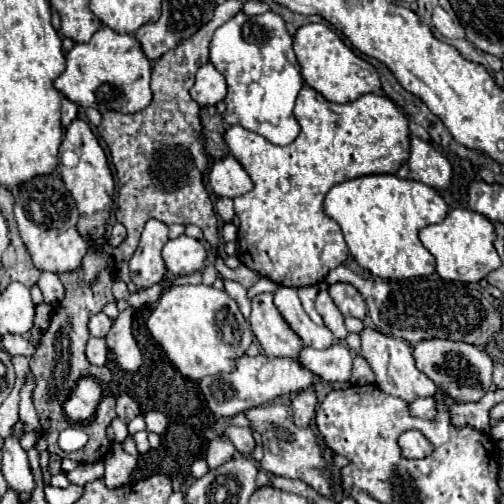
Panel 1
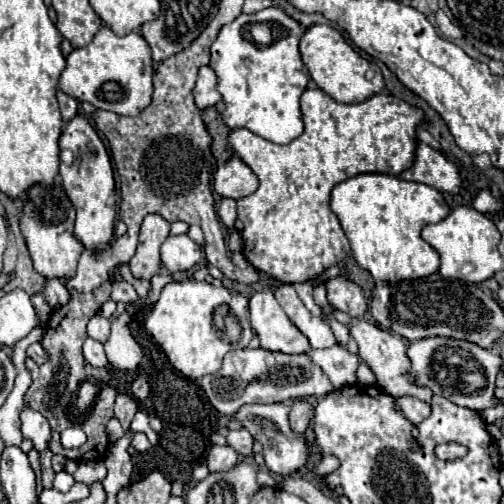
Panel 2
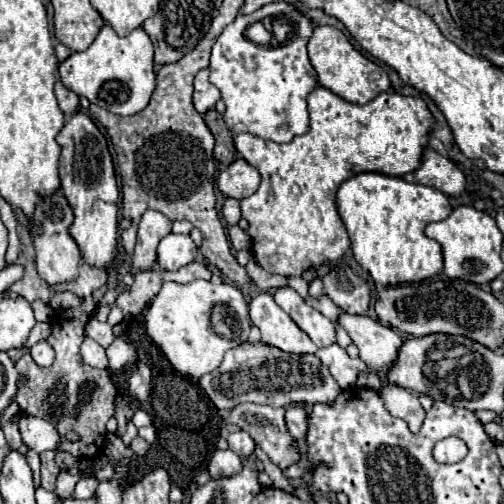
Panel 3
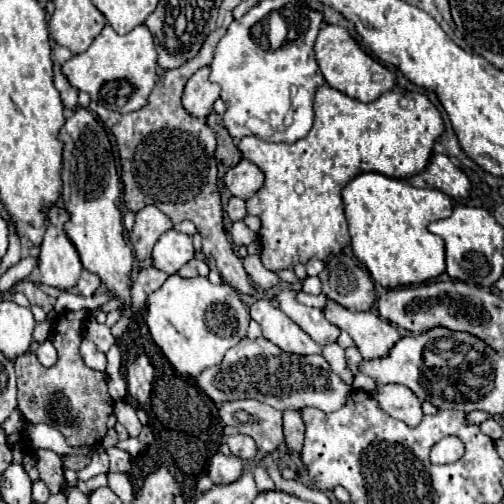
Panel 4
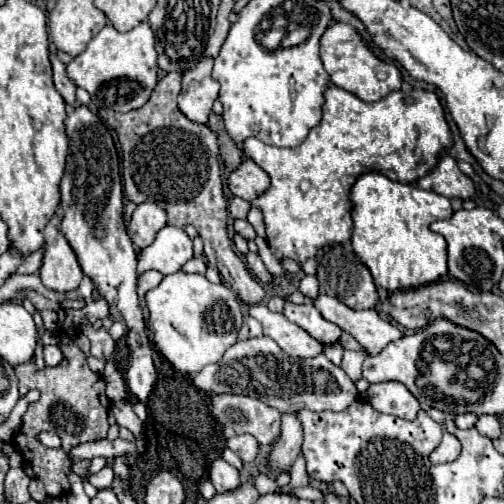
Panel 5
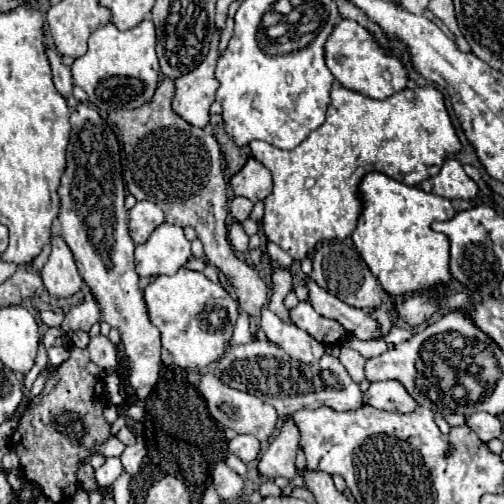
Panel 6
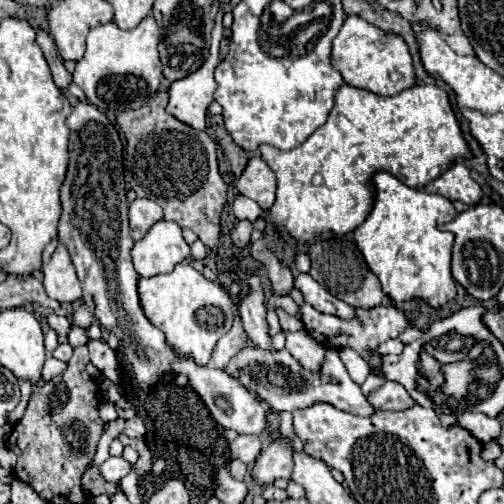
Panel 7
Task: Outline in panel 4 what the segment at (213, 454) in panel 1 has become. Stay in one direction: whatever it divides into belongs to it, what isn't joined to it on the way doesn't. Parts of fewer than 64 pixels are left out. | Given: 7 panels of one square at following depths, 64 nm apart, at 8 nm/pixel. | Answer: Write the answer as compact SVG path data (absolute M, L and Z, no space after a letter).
M216 452L210 460L210 468L208 468L208 476L214 484L228 484L234 482L238 476L242 474L242 460L234 454L224 456L220 452Z

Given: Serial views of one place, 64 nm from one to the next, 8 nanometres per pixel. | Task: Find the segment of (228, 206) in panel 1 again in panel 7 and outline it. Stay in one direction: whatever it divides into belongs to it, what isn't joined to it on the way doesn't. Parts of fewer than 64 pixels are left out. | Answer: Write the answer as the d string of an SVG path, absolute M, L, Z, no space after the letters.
M242 194L236 196L236 200L232 204L232 210L234 210L234 216L238 220L252 220L254 222L254 220L258 220L262 216L262 208L254 200L250 200L250 198L242 196Z

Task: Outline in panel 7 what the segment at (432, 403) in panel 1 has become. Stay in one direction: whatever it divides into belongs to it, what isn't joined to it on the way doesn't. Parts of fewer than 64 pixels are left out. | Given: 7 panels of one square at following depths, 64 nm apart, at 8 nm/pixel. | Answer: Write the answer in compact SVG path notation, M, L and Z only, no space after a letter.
M386 380L376 392L370 392L368 402L376 410L408 410L416 404L402 384L390 380Z

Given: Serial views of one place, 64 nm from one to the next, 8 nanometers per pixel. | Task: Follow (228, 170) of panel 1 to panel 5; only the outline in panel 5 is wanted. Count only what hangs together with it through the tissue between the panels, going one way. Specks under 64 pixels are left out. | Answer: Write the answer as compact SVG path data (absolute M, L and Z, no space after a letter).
M250 158L244 160L228 178L228 188L234 196L240 196L244 200L254 200L270 186L268 174L254 164Z

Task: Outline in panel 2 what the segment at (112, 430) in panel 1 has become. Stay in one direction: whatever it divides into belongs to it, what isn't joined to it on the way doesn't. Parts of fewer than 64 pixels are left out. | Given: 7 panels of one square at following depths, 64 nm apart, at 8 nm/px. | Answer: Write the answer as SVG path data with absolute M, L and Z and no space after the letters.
M115 417L111 418L106 426L106 432L111 442L116 442L124 436L125 431Z

